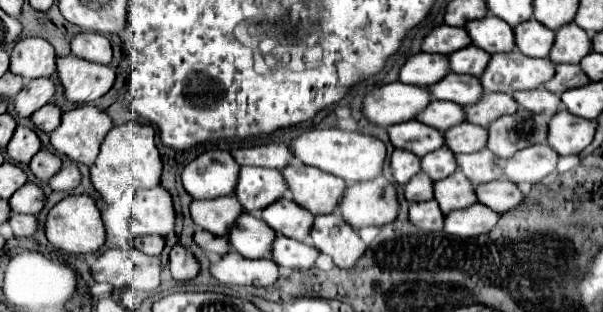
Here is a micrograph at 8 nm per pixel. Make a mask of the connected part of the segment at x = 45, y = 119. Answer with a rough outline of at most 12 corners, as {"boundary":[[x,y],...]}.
{"boundary":[[43,105],[31,117],[33,125],[51,133],[61,123],[61,109]]}

